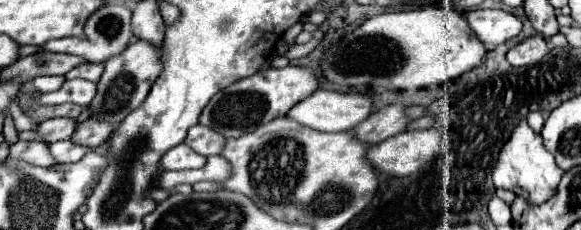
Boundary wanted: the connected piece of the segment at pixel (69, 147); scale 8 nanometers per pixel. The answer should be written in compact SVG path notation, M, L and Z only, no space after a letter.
M60 140L50 144L50 152L56 158L56 162L64 164L64 162L78 162L90 148L88 146L80 146L74 144L72 140Z

